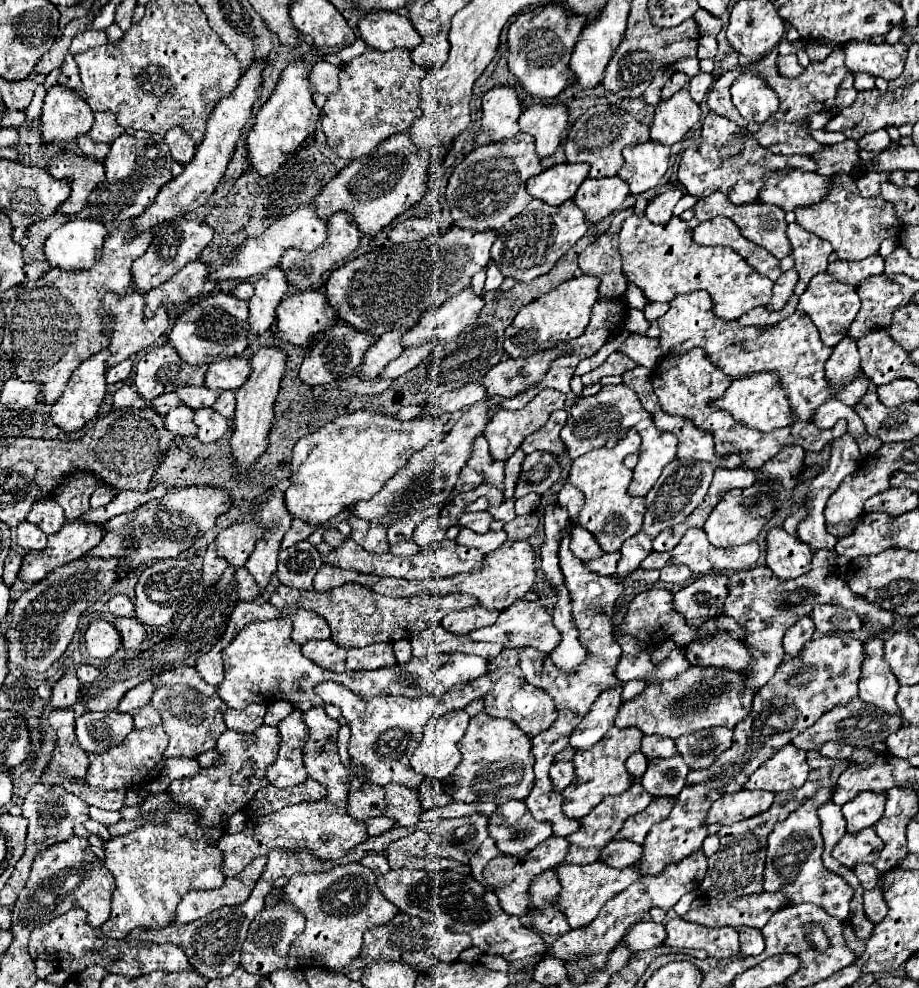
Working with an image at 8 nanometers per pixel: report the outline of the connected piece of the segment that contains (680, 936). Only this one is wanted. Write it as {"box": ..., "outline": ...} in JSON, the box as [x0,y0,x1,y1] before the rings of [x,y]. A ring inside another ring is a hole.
{"box":[665,917,739,957],"outline":[[[675,917],[665,923],[667,939],[665,945],[685,947],[685,949],[703,949],[709,957],[733,957],[739,953],[739,935],[733,927],[705,927],[697,923],[683,921]]]}

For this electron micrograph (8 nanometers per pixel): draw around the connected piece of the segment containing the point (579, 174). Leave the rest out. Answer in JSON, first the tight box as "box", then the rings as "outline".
{"box":[527,163,589,205],"outline":[[[559,163],[545,169],[541,175],[527,179],[527,191],[531,197],[541,199],[549,205],[565,203],[573,199],[579,185],[589,175],[589,163]]]}

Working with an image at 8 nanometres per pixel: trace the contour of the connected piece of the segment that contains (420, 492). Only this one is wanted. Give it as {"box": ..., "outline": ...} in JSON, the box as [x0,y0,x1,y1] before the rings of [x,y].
{"box":[353,409,485,527],"outline":[[[471,409],[465,411],[441,443],[425,445],[417,455],[413,455],[409,459],[409,463],[401,471],[397,471],[385,483],[385,487],[381,487],[381,491],[377,495],[373,495],[367,501],[357,503],[353,509],[355,515],[359,519],[389,527],[401,517],[407,517],[407,515],[421,511],[425,507],[431,507],[431,505],[445,503],[449,493],[453,491],[453,487],[457,483],[461,469],[465,467],[467,459],[471,457],[475,437],[479,437],[483,431],[485,431],[485,425],[471,425]]]}

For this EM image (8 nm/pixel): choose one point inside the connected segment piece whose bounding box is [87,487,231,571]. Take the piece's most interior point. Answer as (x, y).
(161, 529)

